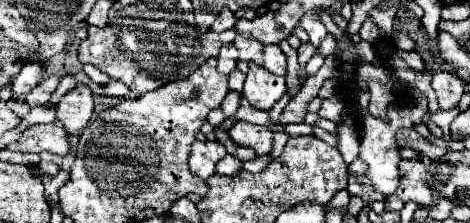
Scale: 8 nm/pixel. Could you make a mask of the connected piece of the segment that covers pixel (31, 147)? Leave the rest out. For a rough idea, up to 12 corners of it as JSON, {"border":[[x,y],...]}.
{"border":[[56,120],[18,132],[20,152],[68,154],[68,134]]}

